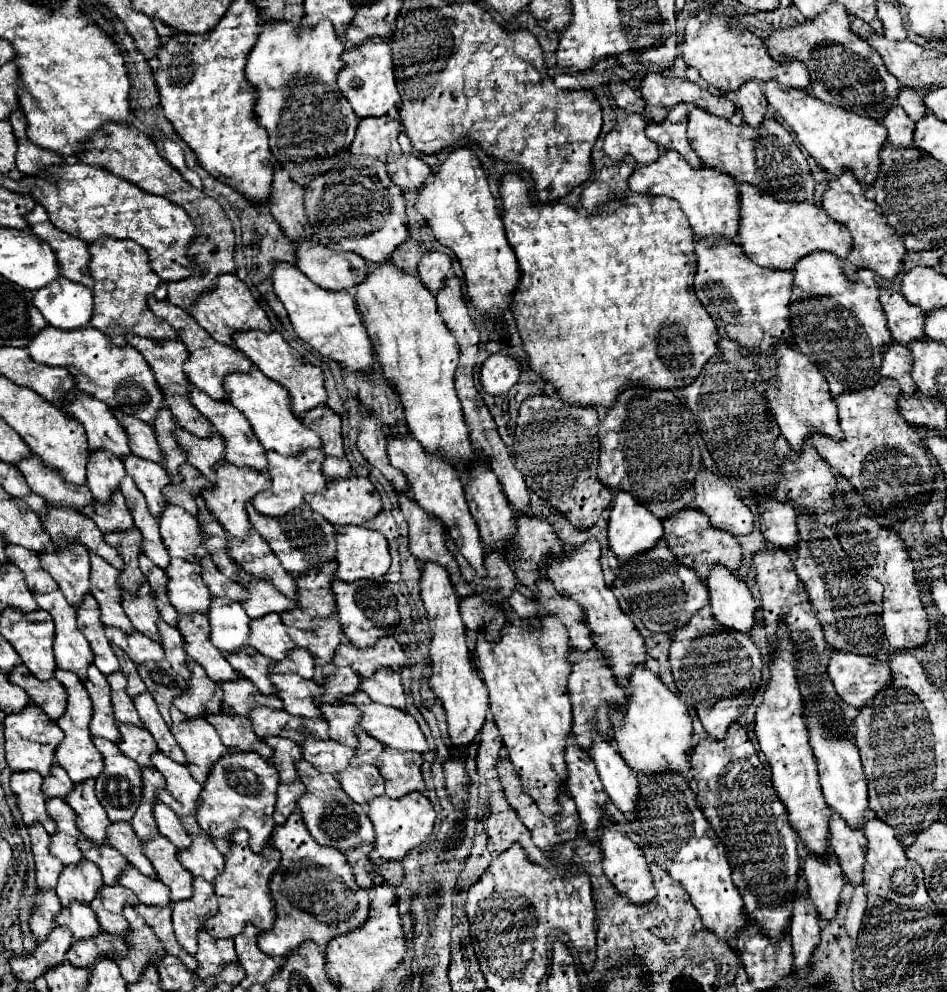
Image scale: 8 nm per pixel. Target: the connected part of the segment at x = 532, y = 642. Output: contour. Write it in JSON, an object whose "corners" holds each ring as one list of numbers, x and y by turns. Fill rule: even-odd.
{"corners":[[555,615,539,621,541,627,533,627,531,621,521,621,519,625,507,623,501,629,499,643,489,643,479,633,475,655,509,759,527,795,535,799,543,815,553,817,561,813,559,793,567,779,565,747,573,719,571,699,567,695,567,671,571,671,567,651,571,651,571,645,567,629]]}

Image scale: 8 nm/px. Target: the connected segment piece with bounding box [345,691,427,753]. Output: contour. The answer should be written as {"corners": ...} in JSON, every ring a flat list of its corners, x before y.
{"corners":[[355,691,353,695,347,695,345,701,359,707,363,731,381,741,385,747,395,751,427,751,427,741,409,713,371,701,365,691]]}

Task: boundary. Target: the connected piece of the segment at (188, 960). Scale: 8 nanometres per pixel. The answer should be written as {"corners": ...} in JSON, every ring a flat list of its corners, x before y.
{"corners":[[135,903,135,911,153,927,155,935,163,943,163,949,169,955,175,955,177,959,181,959,193,973,197,973,195,957,189,955,187,951,183,951,183,947,179,947,179,943,175,939,173,925,171,925,171,907,147,907,145,903]]}

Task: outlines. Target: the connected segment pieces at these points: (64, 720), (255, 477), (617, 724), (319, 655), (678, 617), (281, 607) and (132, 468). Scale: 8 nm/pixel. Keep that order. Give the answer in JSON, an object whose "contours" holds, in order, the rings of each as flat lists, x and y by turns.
{"contours":[[[55,669,55,679,65,687,67,691,67,707,65,713,57,719,59,727,65,733,65,739,61,743,61,747,55,751,55,761,69,773,73,783,81,783,89,777,95,779,95,775,99,775,103,771,103,757,99,755,99,751,95,751,95,745,91,741,91,733,89,733,89,721,91,721,91,699,83,687,83,683,79,683,79,679,75,679,75,675,71,675,71,671,59,671]],[[227,459,223,463,219,463,219,467,215,467,215,481,211,485,211,489,201,489,201,497,207,503,207,509,213,513,213,517,225,527,227,533,231,533,231,537,245,537,251,531,251,523,247,519,247,511,245,511,245,501,249,501,251,497,255,497,259,491,271,487,271,479,267,473,263,471,255,471,249,467,235,467,231,463,227,463]],[[637,667,633,671,631,687,633,693,629,695,627,713,619,713,611,707,611,723,619,755,641,775,653,777,661,773,681,773,685,781,691,783,693,775,689,757,693,751,693,727,687,707,647,667]],[[335,617,319,623,319,627,311,627,311,631,303,631,303,629,289,629,289,635,293,639,295,645,307,649,313,659,315,659,315,675,313,681,321,683,323,681,323,673,321,667,325,663,331,663,337,645,343,643,343,631,341,625]],[[673,563,663,573,635,579,635,581,615,581,613,593,621,601,623,609,637,621,641,621,649,631,653,633,675,633,679,627,685,627,689,619,703,607,709,605,709,591,707,587,697,579,695,571,689,567,683,567,679,563]],[[239,571,237,579,243,587,247,587,247,599,241,603,243,609,251,619,263,617,267,613,283,613,295,609,295,601,281,595,271,583,255,579,253,575,247,575,245,571]],[[127,455,127,459,121,459,125,465,125,471,133,477,135,485,139,487,139,491,145,495,147,507,151,511,153,517,159,517,163,507,167,505,165,497,163,497,163,487,169,485,169,475,163,471,163,467,159,463,151,463,145,461,137,455]]]}

